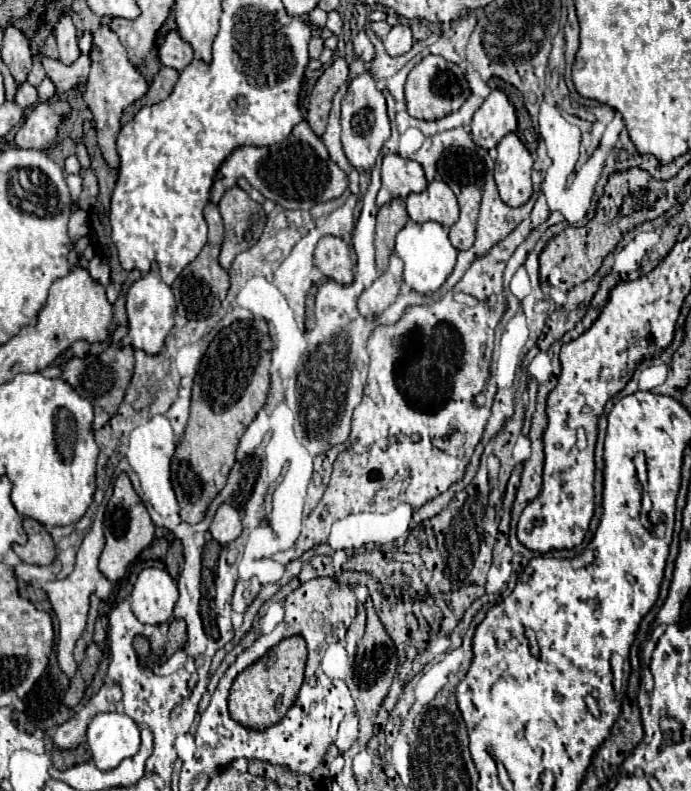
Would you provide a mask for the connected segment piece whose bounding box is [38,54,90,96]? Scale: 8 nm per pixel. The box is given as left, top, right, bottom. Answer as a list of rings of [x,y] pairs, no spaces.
[[[84,54],[70,66],[64,66],[60,60],[50,60],[44,56],[38,56],[38,58],[44,64],[48,78],[54,82],[58,96],[74,88],[78,82],[84,82],[90,72],[90,56],[84,56]]]

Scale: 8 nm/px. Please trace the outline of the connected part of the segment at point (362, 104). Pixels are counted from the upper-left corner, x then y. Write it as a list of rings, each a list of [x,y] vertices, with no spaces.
[[[366,74],[354,78],[348,86],[348,94],[342,100],[342,148],[346,158],[358,172],[370,172],[388,138],[390,122],[386,116],[386,100],[382,92],[376,90],[376,82],[372,76]]]

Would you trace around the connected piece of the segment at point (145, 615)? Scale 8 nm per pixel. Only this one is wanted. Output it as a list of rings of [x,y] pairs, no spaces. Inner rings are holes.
[[[144,568],[130,594],[132,612],[144,624],[164,624],[170,620],[178,600],[178,588],[166,570]]]

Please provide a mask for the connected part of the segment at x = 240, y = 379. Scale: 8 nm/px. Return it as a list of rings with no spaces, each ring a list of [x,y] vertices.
[[[248,320],[222,328],[202,358],[192,388],[190,420],[172,458],[172,484],[180,504],[180,518],[188,524],[204,520],[210,502],[226,486],[242,434],[266,404],[270,352],[272,340],[266,320]]]

